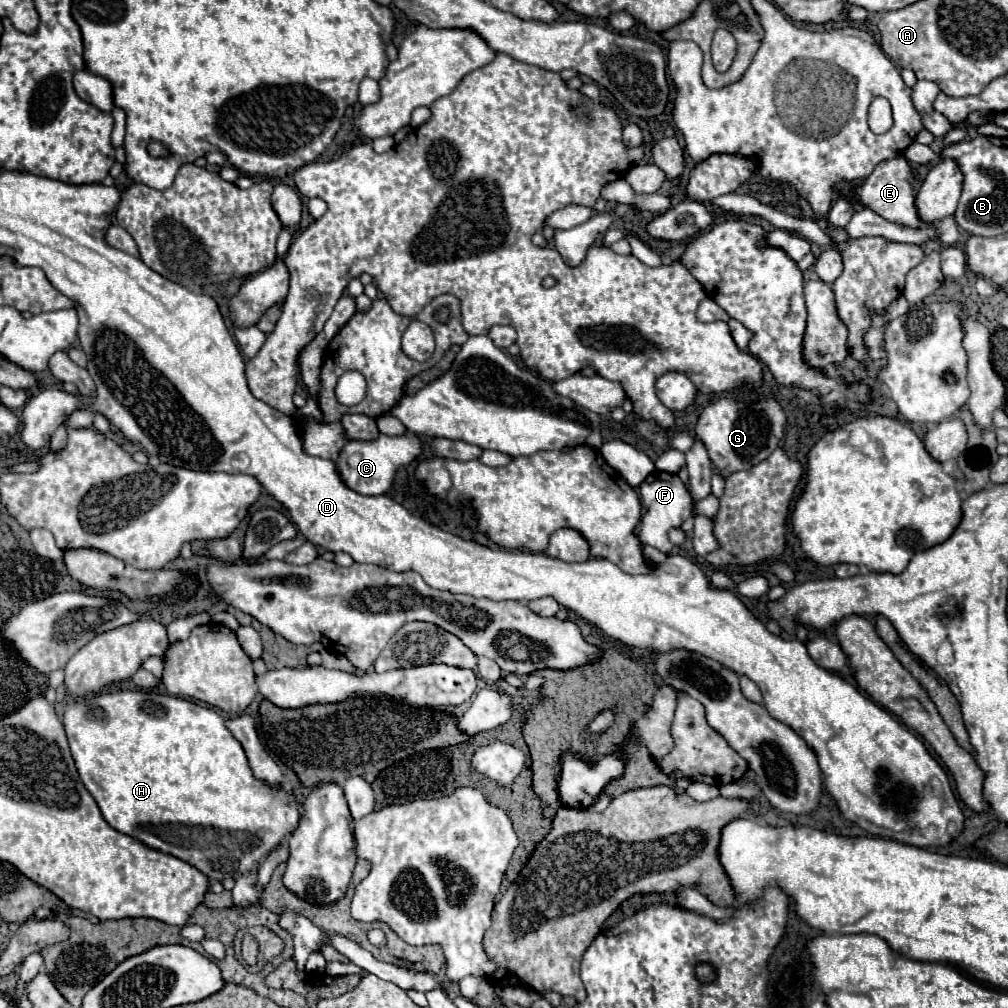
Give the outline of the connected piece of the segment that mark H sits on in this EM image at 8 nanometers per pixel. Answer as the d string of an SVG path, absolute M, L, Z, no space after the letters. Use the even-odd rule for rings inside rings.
M119 690L119 692L97 694L97 696L83 698L79 702L67 704L65 716L63 716L63 726L65 726L65 732L67 732L69 744L71 744L71 754L73 754L75 766L79 770L81 782L85 784L89 794L95 798L95 802L101 808L101 814L107 820L107 824L111 828L115 828L117 832L123 832L123 834L143 842L151 850L159 850L163 854L175 856L175 858L179 858L187 864L191 864L193 868L201 870L209 880L215 880L215 874L231 876L233 880L237 880L243 874L249 874L285 838L289 838L295 832L295 826L299 824L301 804L297 802L295 794L287 792L283 786L271 786L271 784L267 784L267 782L253 776L253 772L249 768L249 762L245 758L243 746L225 728L225 720L213 708L207 708L207 706L201 706L201 704L195 704L195 702L189 702L189 700L181 700L181 698L169 696L169 694L155 694L155 692L143 692L143 690Z

